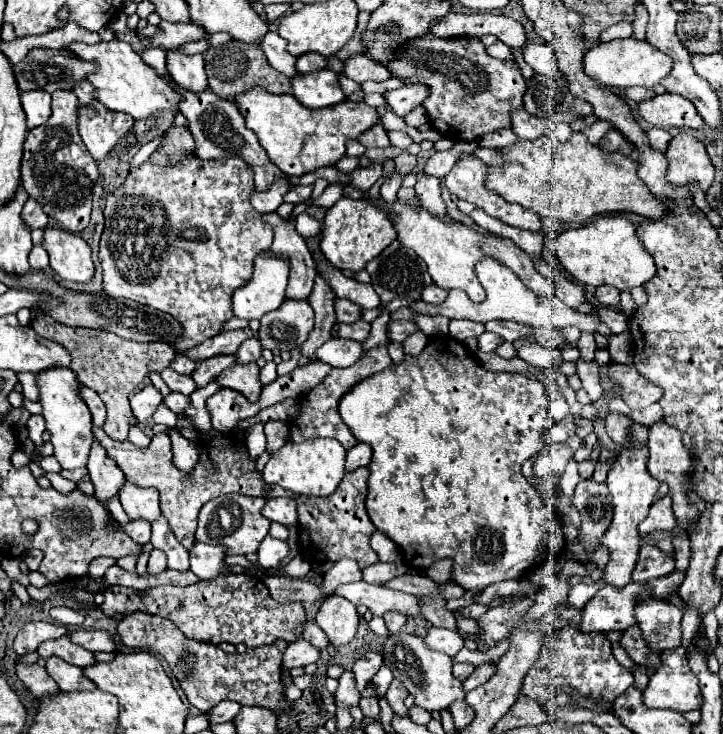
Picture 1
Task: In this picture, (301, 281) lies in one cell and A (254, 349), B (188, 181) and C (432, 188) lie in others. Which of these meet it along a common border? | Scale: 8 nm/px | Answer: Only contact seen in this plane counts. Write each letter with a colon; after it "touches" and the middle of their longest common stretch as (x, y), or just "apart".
A: apart
B: touches (271, 230)
C: apart

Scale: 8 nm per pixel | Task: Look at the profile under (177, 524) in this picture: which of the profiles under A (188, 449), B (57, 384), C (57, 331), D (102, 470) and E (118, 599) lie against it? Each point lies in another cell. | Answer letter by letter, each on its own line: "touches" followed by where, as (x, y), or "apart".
A: touches (172, 456)
B: touches (92, 432)
C: touches (112, 437)
D: touches (111, 459)
E: apart

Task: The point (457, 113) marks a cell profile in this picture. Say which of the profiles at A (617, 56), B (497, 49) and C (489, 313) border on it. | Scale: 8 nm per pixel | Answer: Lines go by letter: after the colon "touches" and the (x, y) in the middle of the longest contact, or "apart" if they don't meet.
A: apart
B: touches (496, 57)
C: apart

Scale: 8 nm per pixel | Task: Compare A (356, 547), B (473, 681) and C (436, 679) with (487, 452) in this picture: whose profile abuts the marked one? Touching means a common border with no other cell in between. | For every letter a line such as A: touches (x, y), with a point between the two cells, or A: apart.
A: touches (365, 500)
B: apart
C: apart

